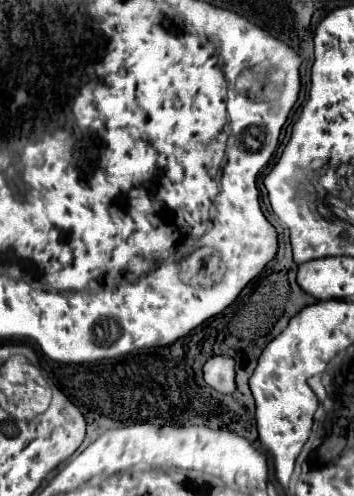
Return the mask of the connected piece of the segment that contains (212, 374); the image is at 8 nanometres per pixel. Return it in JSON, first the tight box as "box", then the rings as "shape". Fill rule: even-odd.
{"box":[203,356,235,394],"shape":[[[213,356],[203,366],[205,382],[213,390],[231,394],[235,390],[235,360],[231,356]]]}

